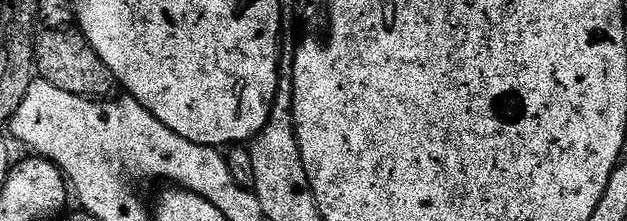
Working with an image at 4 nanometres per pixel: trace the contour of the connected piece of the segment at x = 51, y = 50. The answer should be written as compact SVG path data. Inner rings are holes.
M44 29L35 36L35 70L39 78L66 89L66 93L84 95L88 99L107 99L117 90L116 79L106 61L84 40L76 29Z

